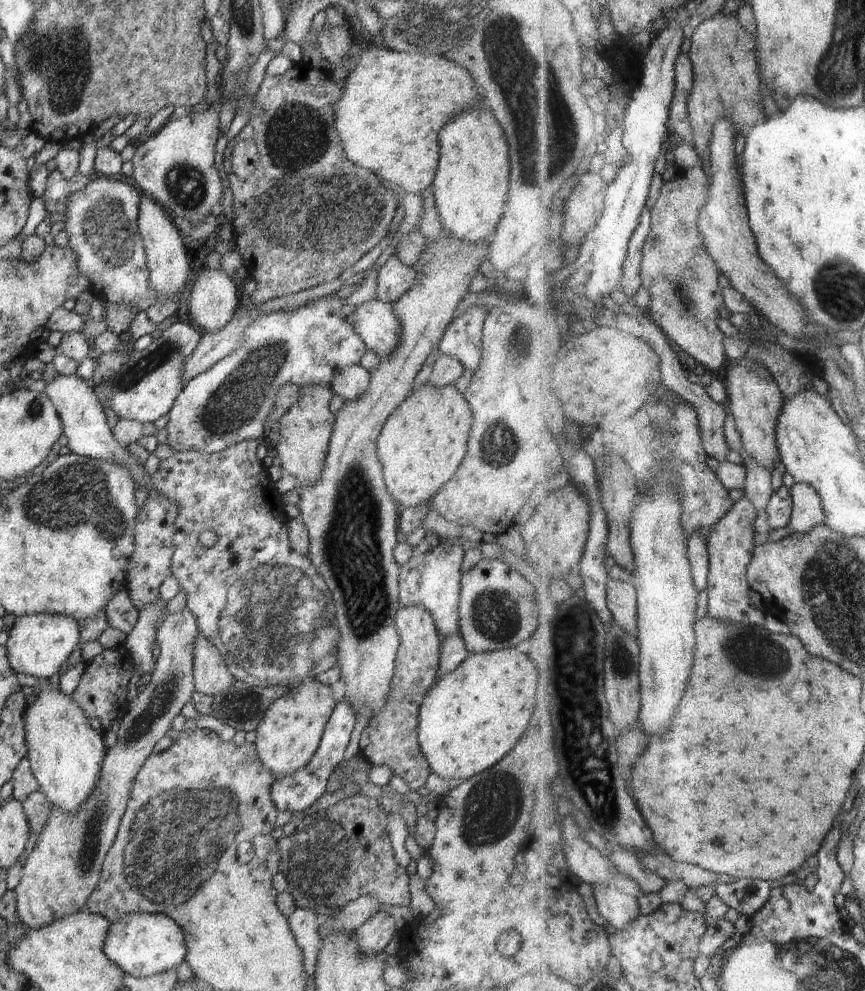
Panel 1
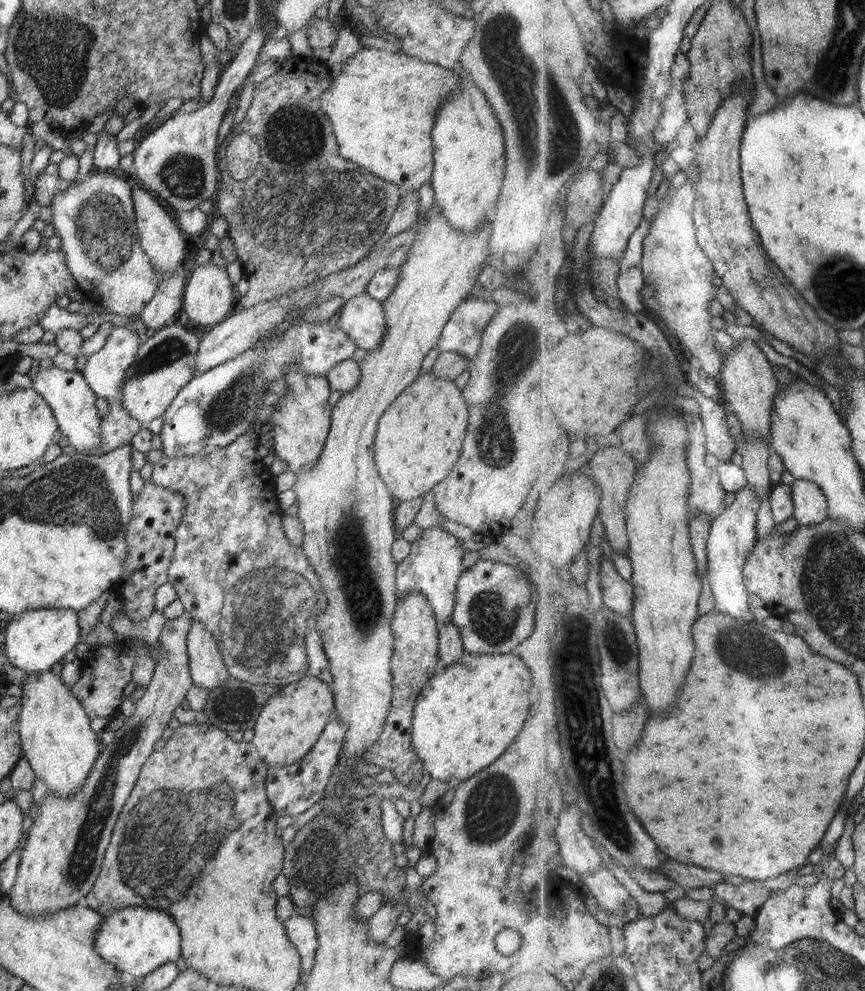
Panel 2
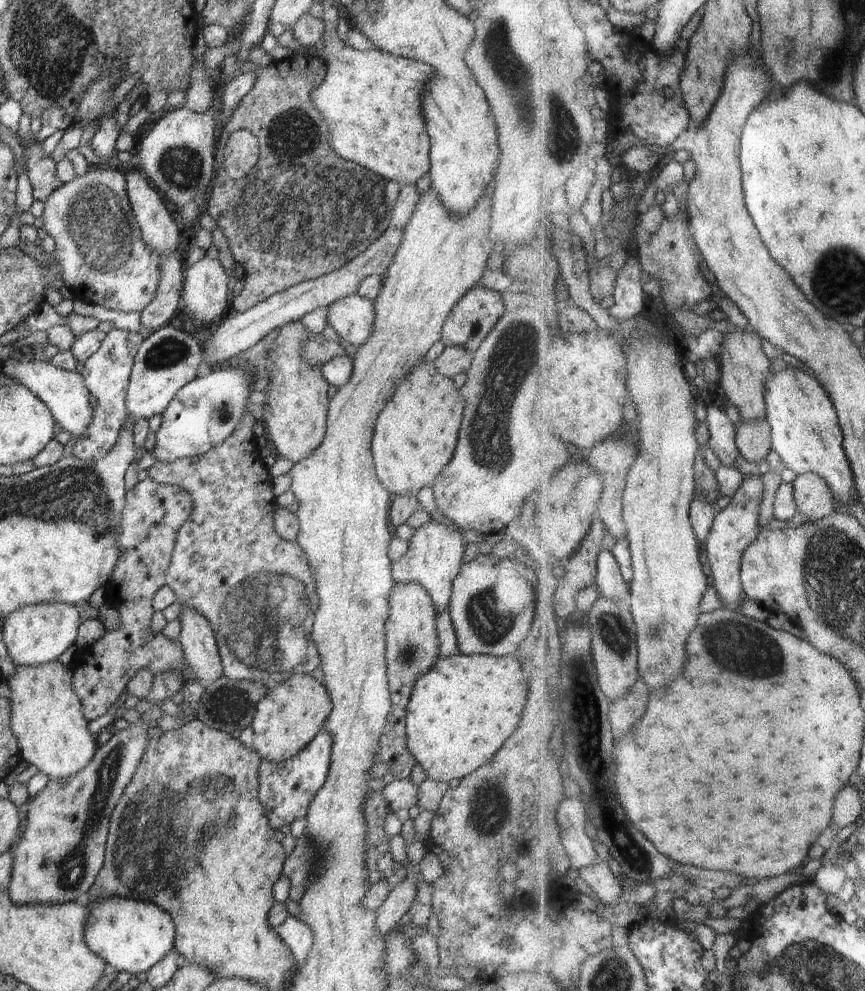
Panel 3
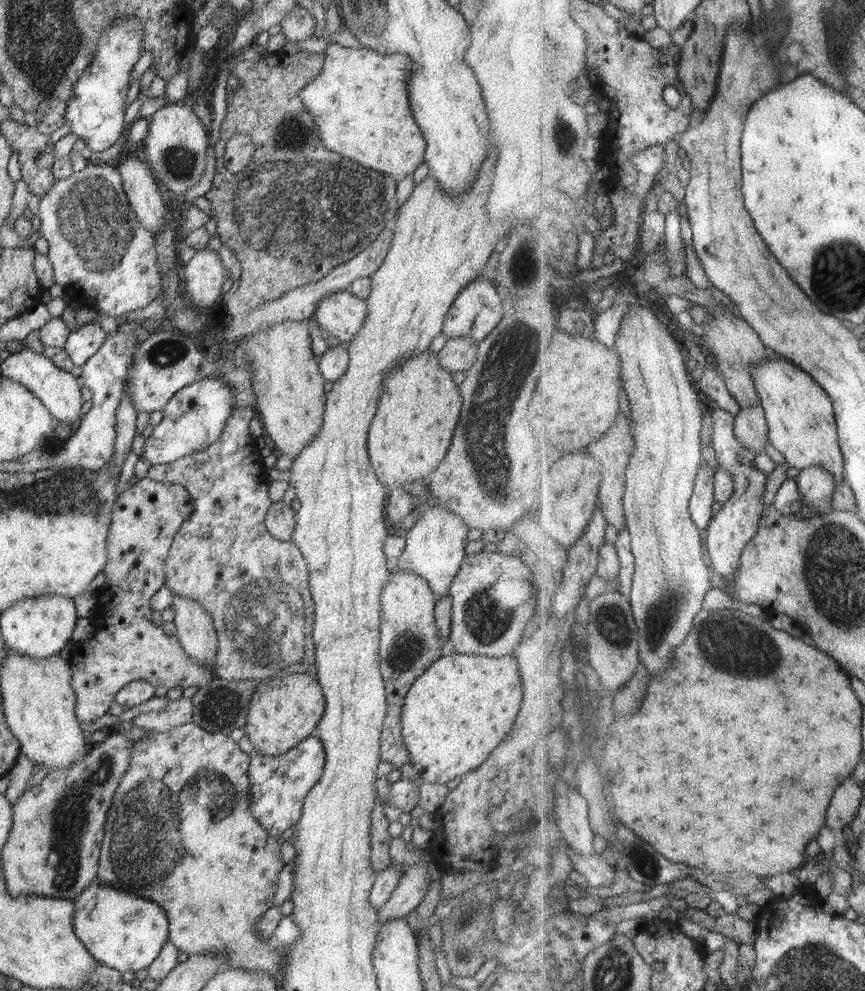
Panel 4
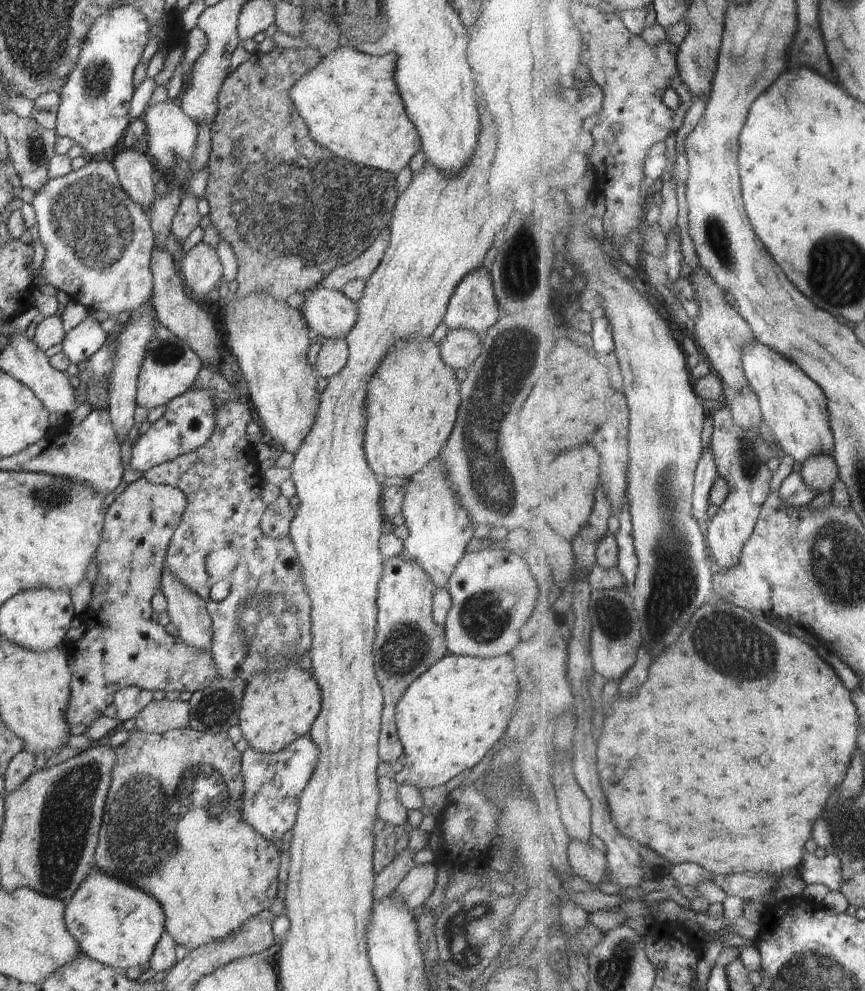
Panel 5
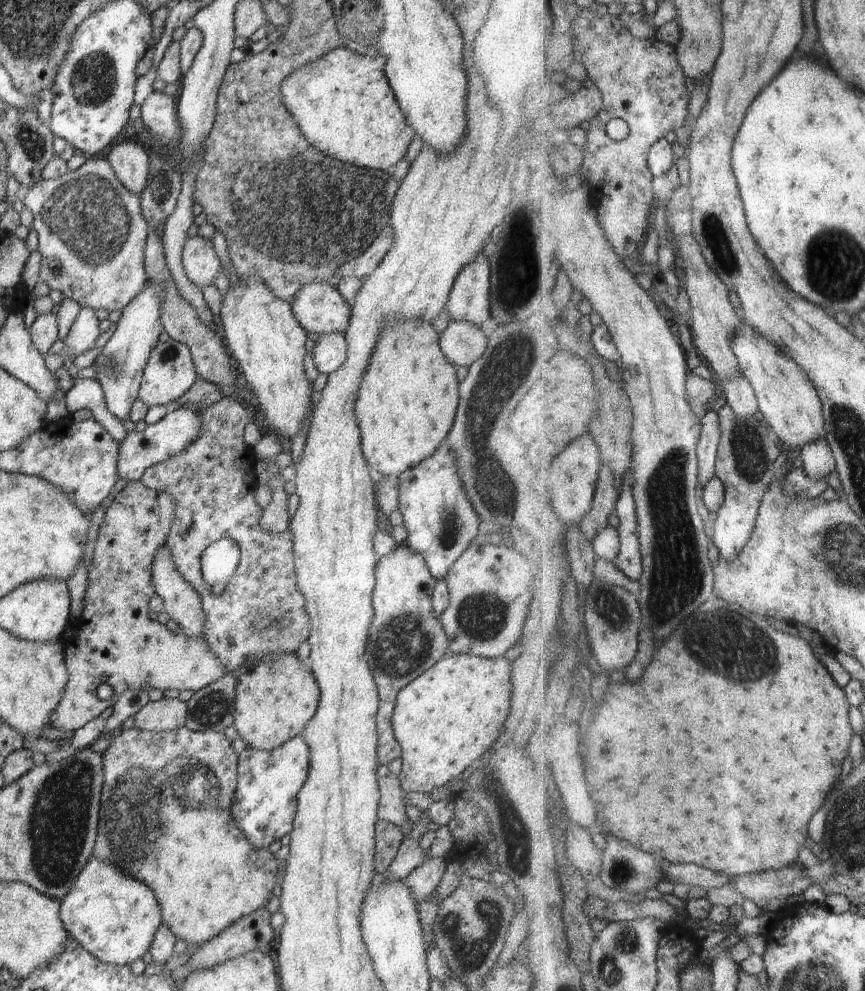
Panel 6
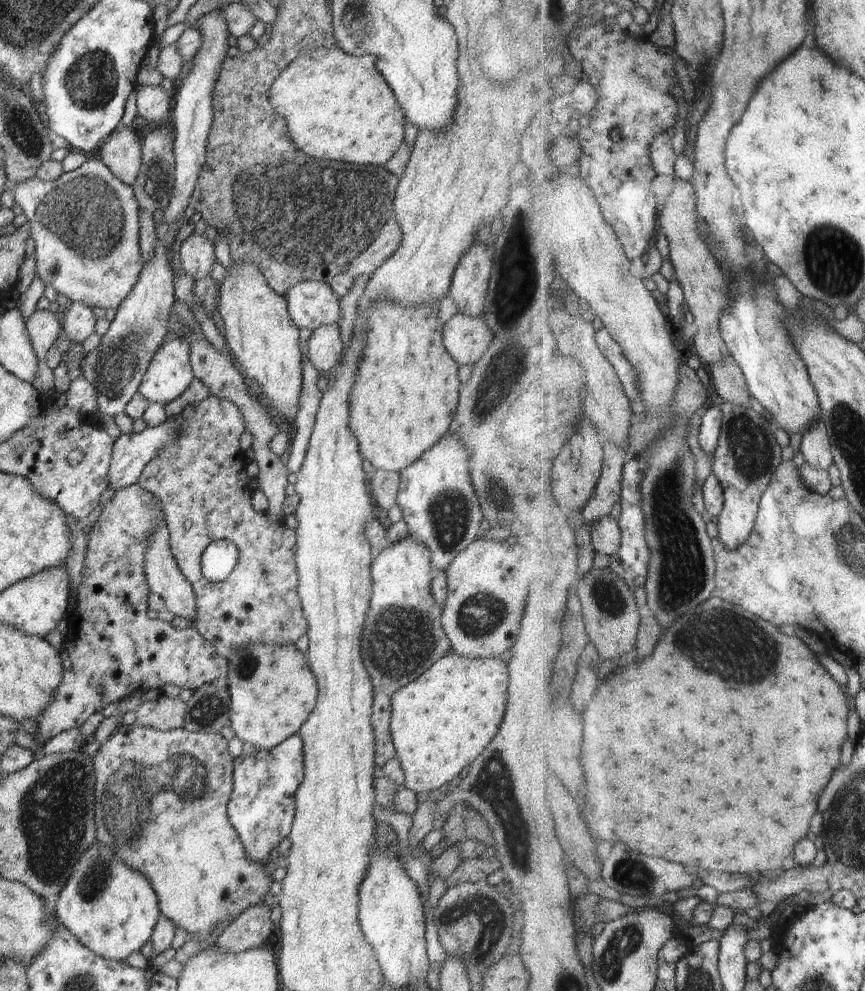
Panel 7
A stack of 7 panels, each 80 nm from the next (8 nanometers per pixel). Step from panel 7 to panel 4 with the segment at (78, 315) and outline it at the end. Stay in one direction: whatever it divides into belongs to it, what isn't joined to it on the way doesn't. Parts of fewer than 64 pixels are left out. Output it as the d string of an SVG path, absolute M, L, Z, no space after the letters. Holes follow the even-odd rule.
M87 323L74 332L69 331L63 349L74 365L82 366L102 346L107 335L100 324Z

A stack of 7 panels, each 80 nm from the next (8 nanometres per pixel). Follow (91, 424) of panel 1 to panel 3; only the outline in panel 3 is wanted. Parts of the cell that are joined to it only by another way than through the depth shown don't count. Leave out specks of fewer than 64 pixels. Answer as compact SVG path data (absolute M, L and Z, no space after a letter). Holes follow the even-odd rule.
M23 357L20 362L13 359L4 361L3 373L6 377L14 378L16 382L26 386L33 394L36 394L50 410L54 421L68 431L70 436L80 440L84 432L88 430L88 424L92 424L92 405L90 405L90 392L84 385L83 375L75 371L66 371L57 368L51 362L28 359Z

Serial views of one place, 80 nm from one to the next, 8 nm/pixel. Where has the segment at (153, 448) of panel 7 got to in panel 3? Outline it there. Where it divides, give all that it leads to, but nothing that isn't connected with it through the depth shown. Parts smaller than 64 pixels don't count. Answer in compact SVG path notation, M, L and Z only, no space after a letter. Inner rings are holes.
M250 364L236 368L214 367L204 378L186 384L168 404L162 416L162 425L156 432L152 456L156 461L173 462L185 457L206 454L232 436L249 412L248 400L252 396L254 370Z

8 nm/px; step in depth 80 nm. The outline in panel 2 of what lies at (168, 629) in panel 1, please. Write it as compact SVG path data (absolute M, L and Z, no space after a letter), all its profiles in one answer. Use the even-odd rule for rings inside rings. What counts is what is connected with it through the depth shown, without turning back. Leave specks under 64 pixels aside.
M187 615L166 620L158 638L164 656L155 660L156 669L144 696L134 704L134 714L125 718L112 744L102 747L86 784L68 798L60 798L48 791L40 801L40 810L22 849L16 883L8 895L12 908L22 916L36 918L72 908L81 904L92 891L114 826L132 794L140 770L161 743L175 709L193 685L186 647L191 628L192 619Z

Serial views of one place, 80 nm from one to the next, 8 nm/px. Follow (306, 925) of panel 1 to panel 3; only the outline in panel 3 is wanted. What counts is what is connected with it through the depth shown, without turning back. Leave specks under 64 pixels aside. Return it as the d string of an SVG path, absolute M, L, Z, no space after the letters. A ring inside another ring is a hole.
M290 916L283 924L275 929L282 942L292 950L292 956L297 963L297 970L300 970L312 950L314 934L312 930L297 917Z

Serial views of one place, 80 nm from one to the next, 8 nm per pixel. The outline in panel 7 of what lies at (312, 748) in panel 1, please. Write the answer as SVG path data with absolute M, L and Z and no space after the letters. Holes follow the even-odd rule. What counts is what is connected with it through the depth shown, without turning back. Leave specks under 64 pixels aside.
M246 643L238 647L227 660L227 673L230 693L230 726L234 734L248 742L256 749L268 750L286 740L289 736L298 734L300 727L308 720L308 716L317 701L318 685L311 671L307 655L296 649L292 643Z

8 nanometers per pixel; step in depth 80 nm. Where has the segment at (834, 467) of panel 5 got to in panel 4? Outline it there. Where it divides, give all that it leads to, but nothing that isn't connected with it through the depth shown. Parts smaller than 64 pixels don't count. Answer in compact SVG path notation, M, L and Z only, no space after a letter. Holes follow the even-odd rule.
M824 467L804 469L798 476L805 504L815 507L817 514L833 510L833 496L838 488L837 478Z

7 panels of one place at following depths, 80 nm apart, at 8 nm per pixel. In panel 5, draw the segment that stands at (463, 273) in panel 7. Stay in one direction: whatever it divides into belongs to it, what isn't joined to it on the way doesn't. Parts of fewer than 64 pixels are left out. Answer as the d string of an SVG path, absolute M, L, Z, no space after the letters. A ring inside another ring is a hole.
M482 266L459 282L449 298L443 322L448 329L468 329L482 338L499 317L491 276Z

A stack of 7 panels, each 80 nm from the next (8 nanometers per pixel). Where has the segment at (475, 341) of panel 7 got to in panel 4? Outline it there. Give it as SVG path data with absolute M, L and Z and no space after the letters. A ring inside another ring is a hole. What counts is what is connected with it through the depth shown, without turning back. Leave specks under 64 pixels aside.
M470 337L450 338L438 353L440 366L452 375L466 372L475 363L476 357L477 344Z

